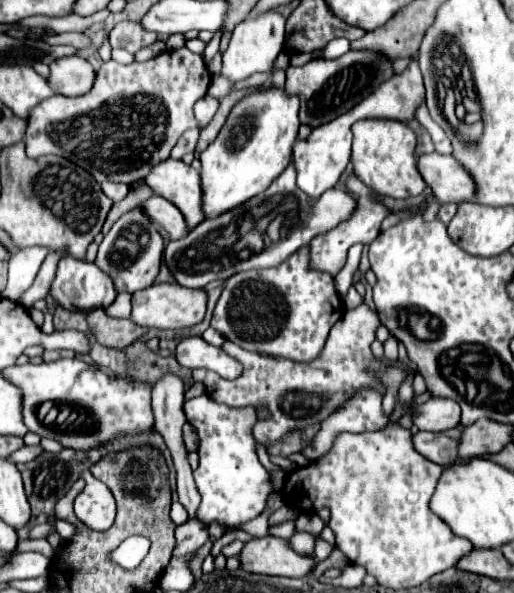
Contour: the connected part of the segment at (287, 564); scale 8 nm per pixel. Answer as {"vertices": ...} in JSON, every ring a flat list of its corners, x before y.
{"vertices":[[262,537,244,545,238,555,240,567,248,573,280,575,280,577,304,577,312,571,314,559,302,557,292,551,286,539]]}

